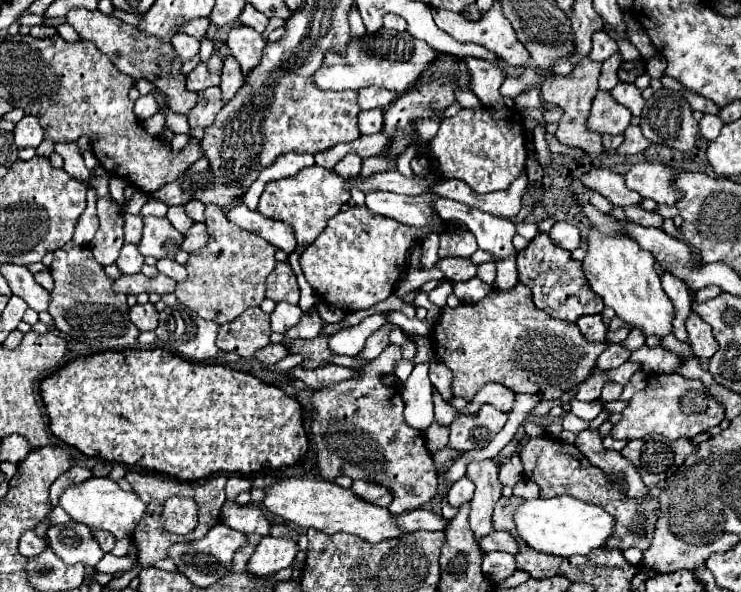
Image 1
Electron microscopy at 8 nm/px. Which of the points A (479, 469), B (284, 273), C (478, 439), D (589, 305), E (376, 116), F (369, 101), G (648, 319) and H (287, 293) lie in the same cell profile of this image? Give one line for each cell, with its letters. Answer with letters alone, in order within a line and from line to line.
A
B H
C
D
E
F
G

